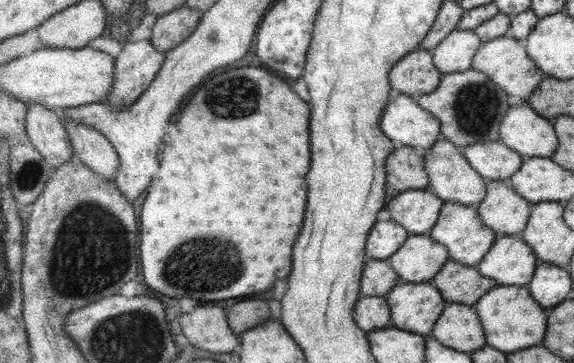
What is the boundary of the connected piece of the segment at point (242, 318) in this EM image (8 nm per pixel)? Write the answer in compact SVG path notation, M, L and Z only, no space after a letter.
M245 300L225 310L226 322L234 334L243 334L256 325L271 319L268 300Z

